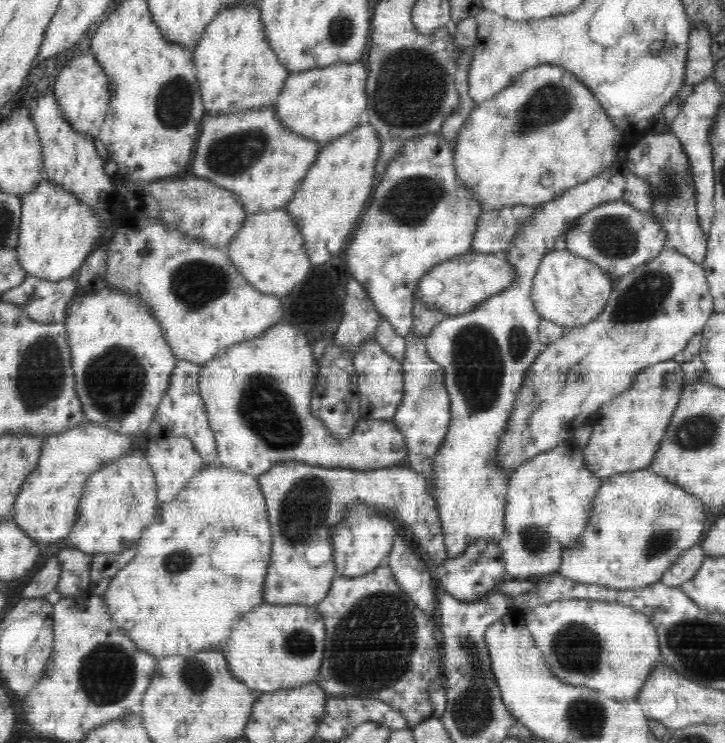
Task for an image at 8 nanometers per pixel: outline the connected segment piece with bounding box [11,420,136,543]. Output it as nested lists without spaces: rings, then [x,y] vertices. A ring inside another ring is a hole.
[[[86,420],[62,434],[50,435],[42,444],[36,468],[26,476],[13,506],[12,521],[38,543],[67,539],[76,524],[78,504],[86,480],[110,460],[134,451],[132,436],[111,432],[100,423]]]

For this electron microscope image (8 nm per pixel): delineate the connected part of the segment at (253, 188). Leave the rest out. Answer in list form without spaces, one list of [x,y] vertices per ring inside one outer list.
[[[273,105],[234,114],[205,115],[196,143],[192,174],[234,192],[248,218],[283,208],[290,202],[320,152],[318,141],[286,129],[278,121]]]

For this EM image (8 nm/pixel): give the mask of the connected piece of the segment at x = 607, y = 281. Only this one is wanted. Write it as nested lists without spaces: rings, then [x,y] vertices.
[[[559,246],[543,256],[533,278],[531,297],[542,319],[573,329],[588,324],[604,310],[614,286],[614,278],[597,264]]]

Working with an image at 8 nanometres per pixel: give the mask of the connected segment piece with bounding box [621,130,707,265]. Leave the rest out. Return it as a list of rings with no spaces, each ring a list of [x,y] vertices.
[[[671,130],[662,134],[650,132],[632,148],[625,150],[621,163],[632,176],[635,175],[650,185],[653,200],[650,213],[666,231],[666,246],[679,250],[689,256],[690,260],[702,265],[707,251],[707,234],[699,224],[692,168],[680,139]]]

